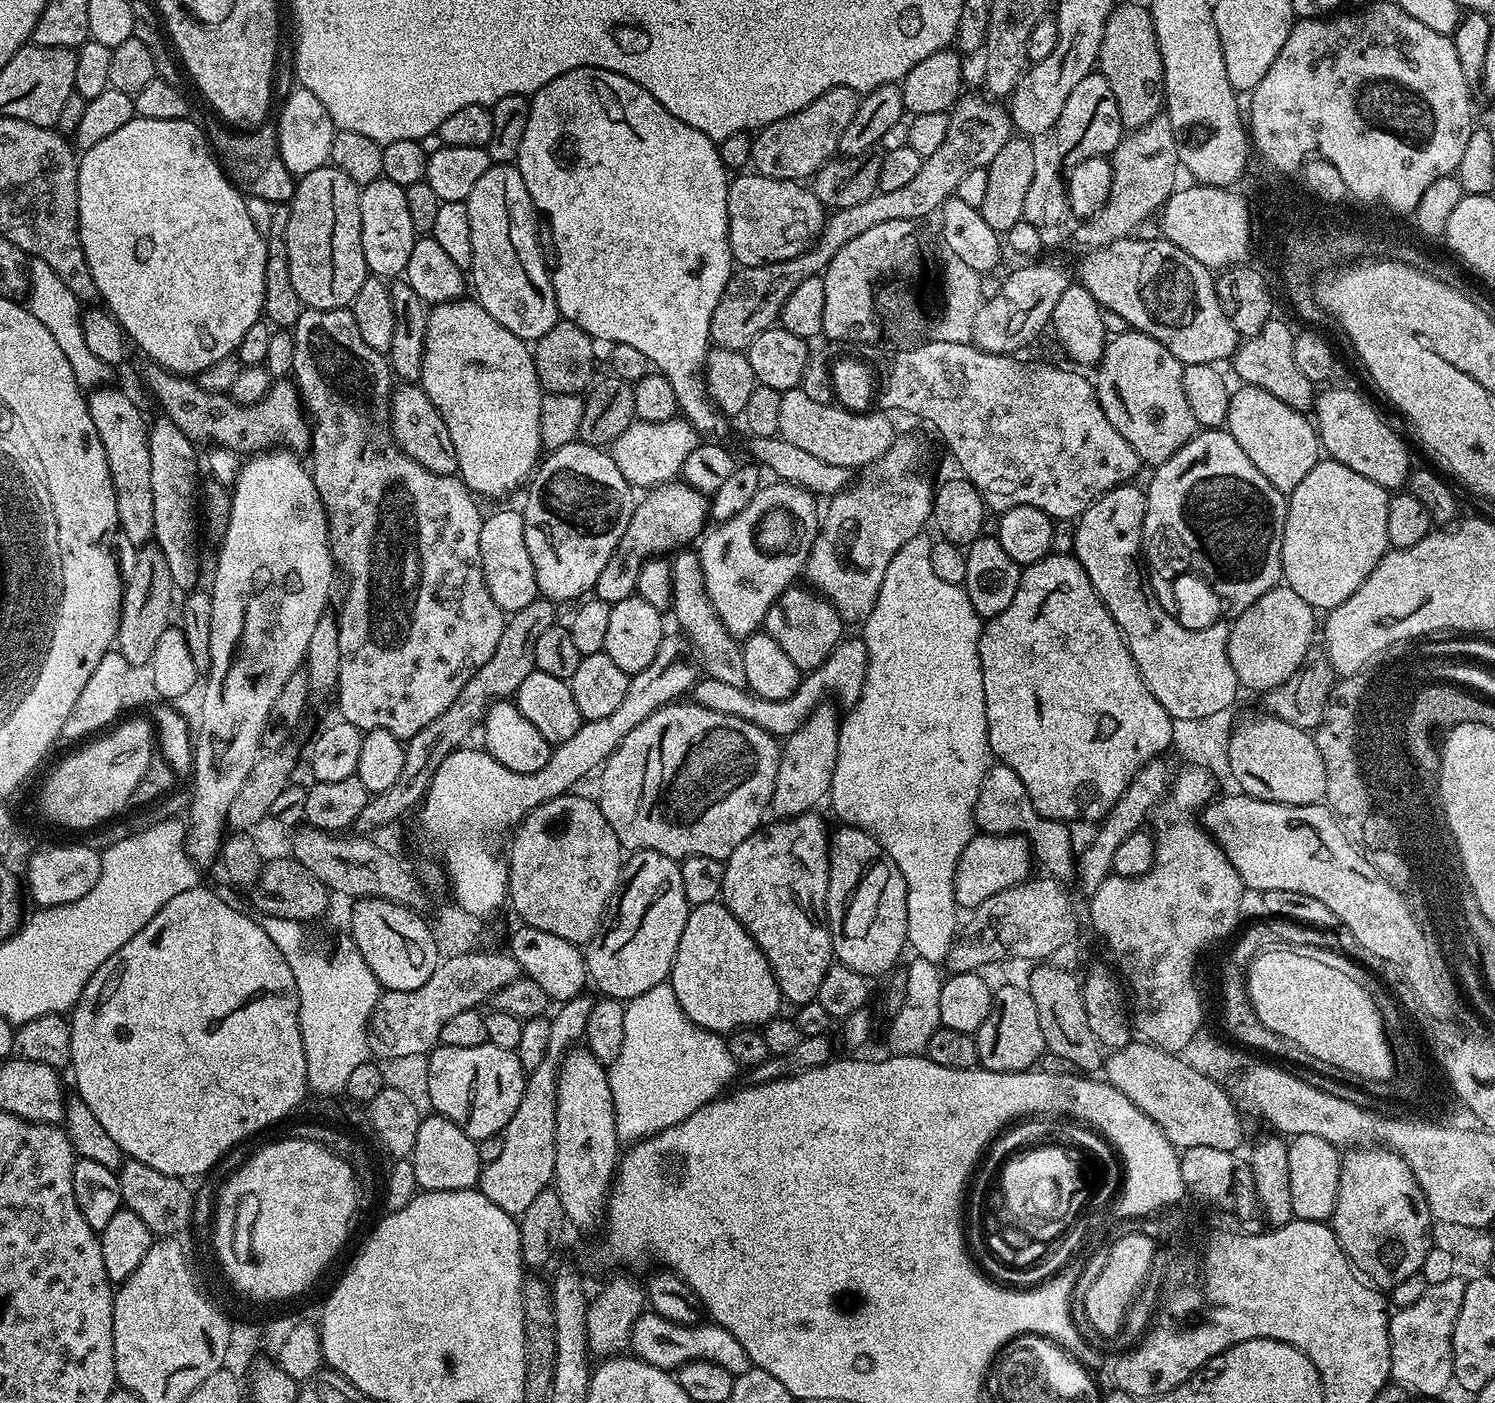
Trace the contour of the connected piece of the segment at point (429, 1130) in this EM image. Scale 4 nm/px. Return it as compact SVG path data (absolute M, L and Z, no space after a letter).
M425 1115L418 1126L418 1138L414 1138L414 1150L410 1157L417 1185L425 1192L453 1192L476 1188L480 1183L482 1167L476 1146L477 1141L469 1138L445 1116Z

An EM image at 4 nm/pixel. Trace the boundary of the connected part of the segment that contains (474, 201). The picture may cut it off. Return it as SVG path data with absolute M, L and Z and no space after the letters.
M493 164L478 178L474 190L470 190L468 199L470 214L470 246L474 246L472 266L470 269L470 284L476 287L475 299L510 334L519 340L535 342L556 325L560 316L558 302L554 298L552 273L549 265L544 265L544 252L540 249L540 236L536 233L538 213L532 207L532 199L526 190L526 182L522 182L522 174L512 164Z

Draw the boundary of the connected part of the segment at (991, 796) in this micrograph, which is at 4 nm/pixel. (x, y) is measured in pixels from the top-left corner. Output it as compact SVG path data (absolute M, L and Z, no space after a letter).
M995 763L989 769L988 775L980 784L980 792L978 794L978 802L976 803L974 814L976 828L985 835L989 836L1006 836L1006 835L1022 835L1030 843L1037 865L1042 866L1041 870L1045 875L1055 878L1057 881L1068 882L1068 879L1074 878L1077 873L1077 855L1076 847L1074 848L1074 840L1069 830L1071 828L1065 821L1047 820L1035 806L1033 800L1026 791L1026 786L1022 784L1022 780L1018 774L1014 773L1010 767L1005 764Z

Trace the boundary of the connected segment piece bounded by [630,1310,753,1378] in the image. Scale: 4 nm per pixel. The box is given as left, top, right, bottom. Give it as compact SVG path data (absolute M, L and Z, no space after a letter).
M646 1310L636 1320L630 1337L630 1352L636 1359L650 1366L675 1370L691 1360L714 1362L726 1369L734 1378L746 1374L753 1367L752 1359L742 1350L738 1338L715 1322L679 1324L662 1318L657 1312Z

